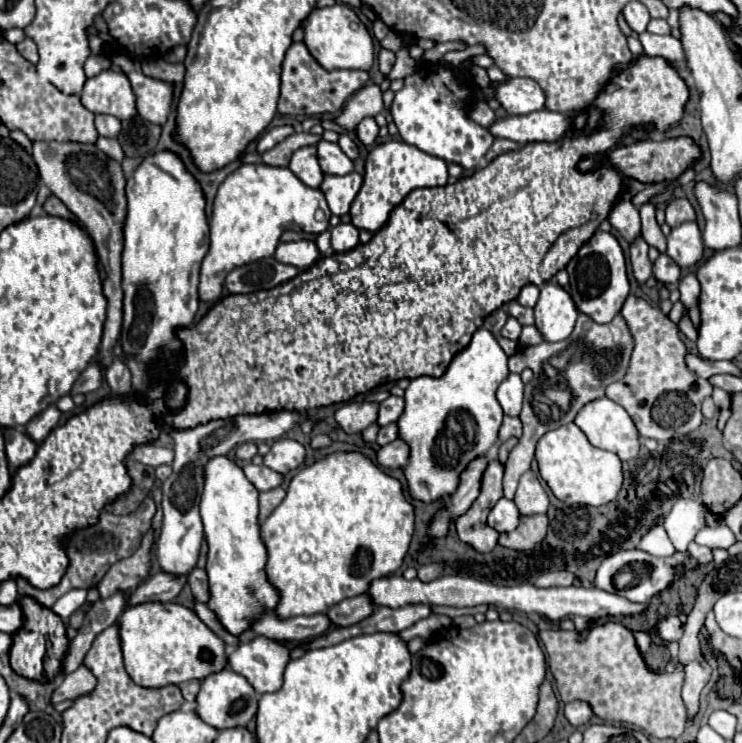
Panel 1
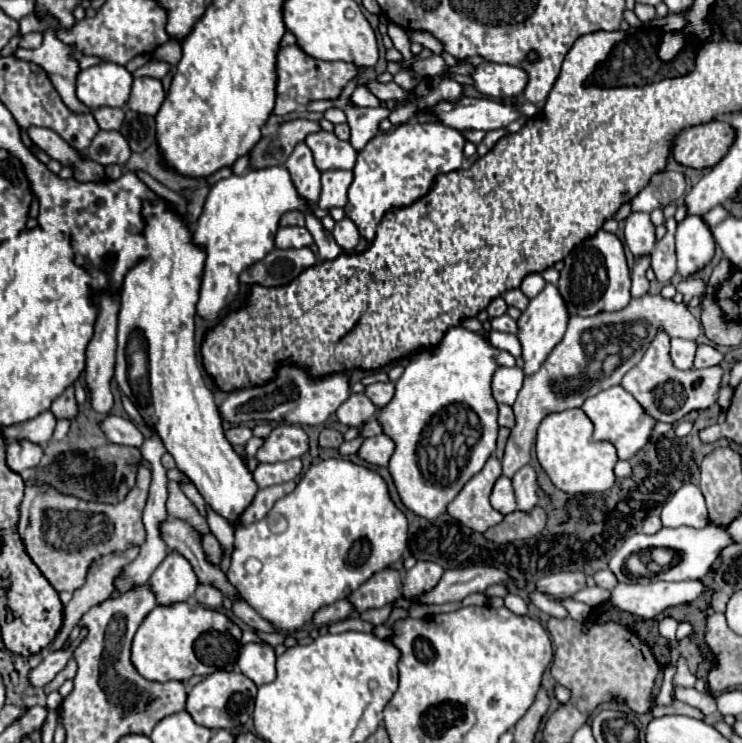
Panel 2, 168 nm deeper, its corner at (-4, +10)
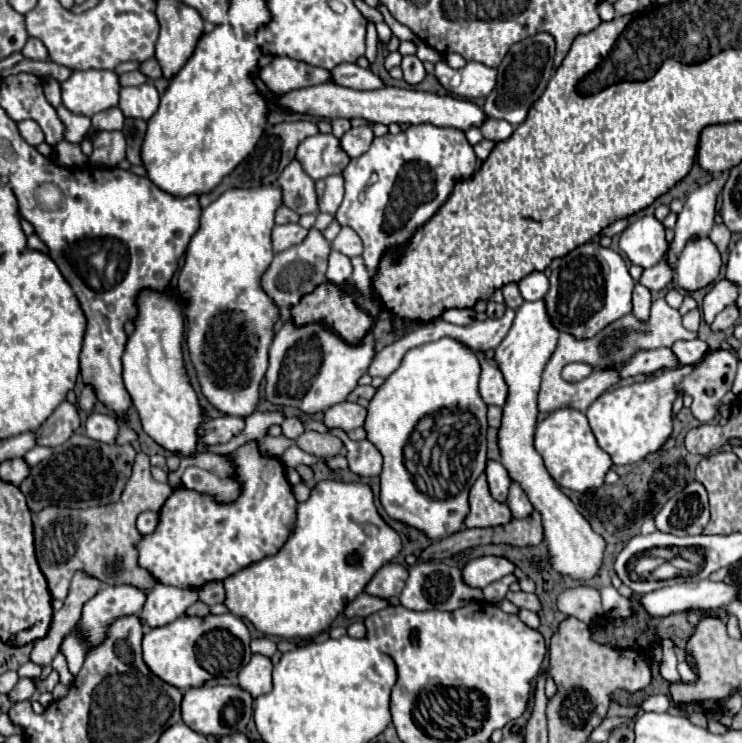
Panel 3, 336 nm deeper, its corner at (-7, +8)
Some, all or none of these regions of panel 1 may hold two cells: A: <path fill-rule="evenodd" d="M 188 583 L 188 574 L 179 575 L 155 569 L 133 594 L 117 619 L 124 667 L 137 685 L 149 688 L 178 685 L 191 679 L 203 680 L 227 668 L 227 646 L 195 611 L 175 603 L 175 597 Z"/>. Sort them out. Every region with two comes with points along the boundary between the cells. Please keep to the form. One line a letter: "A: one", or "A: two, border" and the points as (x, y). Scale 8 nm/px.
A: two, border (173, 602), (148, 600), (126, 606)

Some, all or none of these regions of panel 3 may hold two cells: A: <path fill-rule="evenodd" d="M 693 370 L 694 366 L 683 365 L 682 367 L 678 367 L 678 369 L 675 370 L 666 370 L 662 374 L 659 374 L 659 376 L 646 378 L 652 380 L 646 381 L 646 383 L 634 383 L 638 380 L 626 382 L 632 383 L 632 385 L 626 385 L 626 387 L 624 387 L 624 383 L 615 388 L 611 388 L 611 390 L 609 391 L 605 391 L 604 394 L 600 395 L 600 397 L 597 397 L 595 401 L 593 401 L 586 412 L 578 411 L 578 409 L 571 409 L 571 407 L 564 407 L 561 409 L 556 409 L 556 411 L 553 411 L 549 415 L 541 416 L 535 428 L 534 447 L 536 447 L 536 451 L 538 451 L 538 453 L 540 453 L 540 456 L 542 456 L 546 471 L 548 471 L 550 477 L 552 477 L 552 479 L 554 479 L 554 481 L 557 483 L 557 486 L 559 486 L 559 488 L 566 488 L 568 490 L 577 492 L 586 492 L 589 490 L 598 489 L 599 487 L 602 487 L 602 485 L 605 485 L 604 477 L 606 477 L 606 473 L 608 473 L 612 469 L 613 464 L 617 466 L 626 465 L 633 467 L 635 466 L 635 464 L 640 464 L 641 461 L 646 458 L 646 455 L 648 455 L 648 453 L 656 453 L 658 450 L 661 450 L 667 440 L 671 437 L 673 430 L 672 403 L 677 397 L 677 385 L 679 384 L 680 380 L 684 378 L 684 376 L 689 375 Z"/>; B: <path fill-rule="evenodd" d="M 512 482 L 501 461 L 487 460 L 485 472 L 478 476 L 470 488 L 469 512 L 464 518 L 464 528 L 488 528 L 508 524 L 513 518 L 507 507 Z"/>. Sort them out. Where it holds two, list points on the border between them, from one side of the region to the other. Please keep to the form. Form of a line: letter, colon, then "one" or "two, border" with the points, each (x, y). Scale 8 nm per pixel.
A: two, border (585, 412), (585, 417), (595, 437), (595, 441), (613, 463)
B: two, border (485, 472), (491, 496), (495, 500), (506, 504)

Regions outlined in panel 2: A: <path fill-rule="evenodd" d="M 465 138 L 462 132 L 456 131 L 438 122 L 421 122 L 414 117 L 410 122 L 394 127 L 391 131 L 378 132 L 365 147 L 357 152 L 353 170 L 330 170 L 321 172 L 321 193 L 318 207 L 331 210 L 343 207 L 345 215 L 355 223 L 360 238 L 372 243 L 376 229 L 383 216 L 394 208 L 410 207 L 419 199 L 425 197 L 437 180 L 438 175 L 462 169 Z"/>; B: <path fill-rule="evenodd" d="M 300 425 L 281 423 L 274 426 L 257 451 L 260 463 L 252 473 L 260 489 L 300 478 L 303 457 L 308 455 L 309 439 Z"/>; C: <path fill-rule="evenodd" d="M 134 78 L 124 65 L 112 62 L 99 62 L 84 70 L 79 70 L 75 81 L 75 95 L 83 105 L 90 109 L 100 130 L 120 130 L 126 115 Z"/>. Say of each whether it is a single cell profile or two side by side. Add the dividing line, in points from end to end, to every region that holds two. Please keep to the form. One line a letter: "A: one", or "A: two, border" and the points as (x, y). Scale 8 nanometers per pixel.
A: two, border (352, 170), (352, 180), (348, 185), (347, 199), (343, 208)
B: two, border (302, 458), (295, 457), (284, 461), (260, 463)
C: two, border (125, 108), (106, 105), (91, 111)

